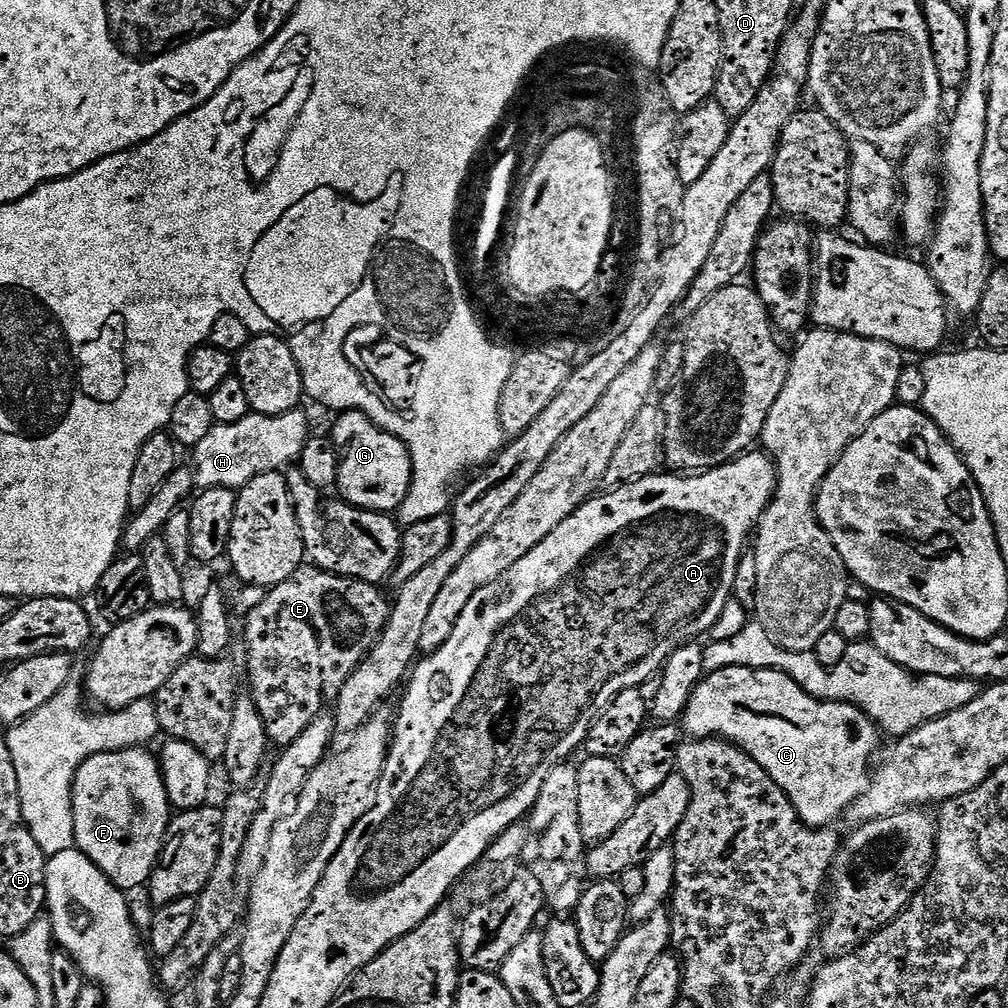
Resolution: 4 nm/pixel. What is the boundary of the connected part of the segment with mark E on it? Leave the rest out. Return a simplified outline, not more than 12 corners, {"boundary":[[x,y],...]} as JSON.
{"boundary":[[302,566],[263,593],[257,693],[273,745],[336,701],[392,613]]}

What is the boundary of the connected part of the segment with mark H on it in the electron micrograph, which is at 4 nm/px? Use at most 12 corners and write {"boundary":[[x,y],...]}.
{"boundary":[[300,408],[216,425],[196,449],[202,490],[239,490],[299,459]]}

